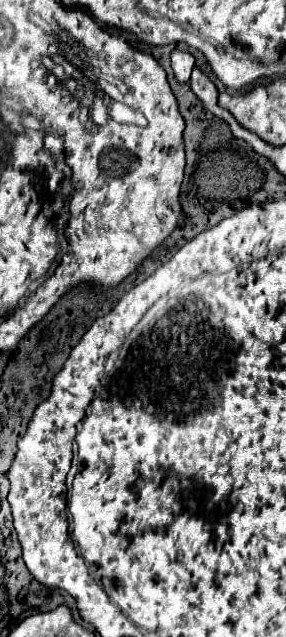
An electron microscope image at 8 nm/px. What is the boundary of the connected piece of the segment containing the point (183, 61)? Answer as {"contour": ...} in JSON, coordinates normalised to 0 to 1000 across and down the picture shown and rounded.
{"contour":[[[605,80],[598,83],[598,105],[605,105],[605,115],[626,130],[661,127],[675,102],[682,102],[682,93],[668,83],[654,83],[654,80]]]}

